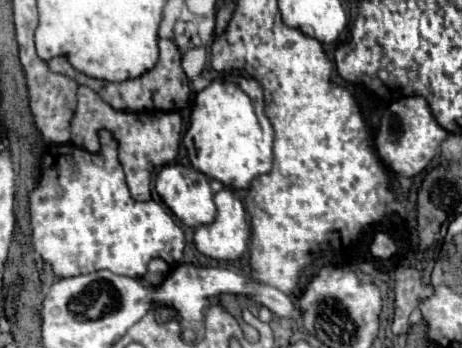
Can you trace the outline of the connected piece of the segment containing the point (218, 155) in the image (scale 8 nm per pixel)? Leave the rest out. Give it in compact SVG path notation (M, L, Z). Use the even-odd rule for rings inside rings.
M215 80L205 90L195 94L190 124L182 140L182 144L188 151L191 165L199 172L207 174L209 178L219 180L225 186L233 186L233 188L239 188L239 190L249 188L249 184L255 176L267 174L273 167L273 144L275 141L273 126L271 124L271 132L265 132L265 126L261 126L261 122L255 114L255 106L251 104L249 96L233 82Z

